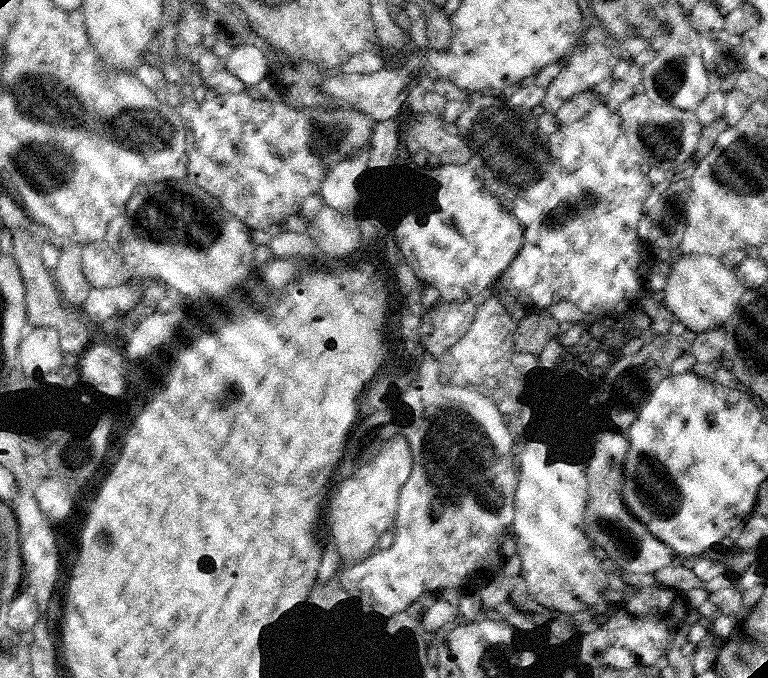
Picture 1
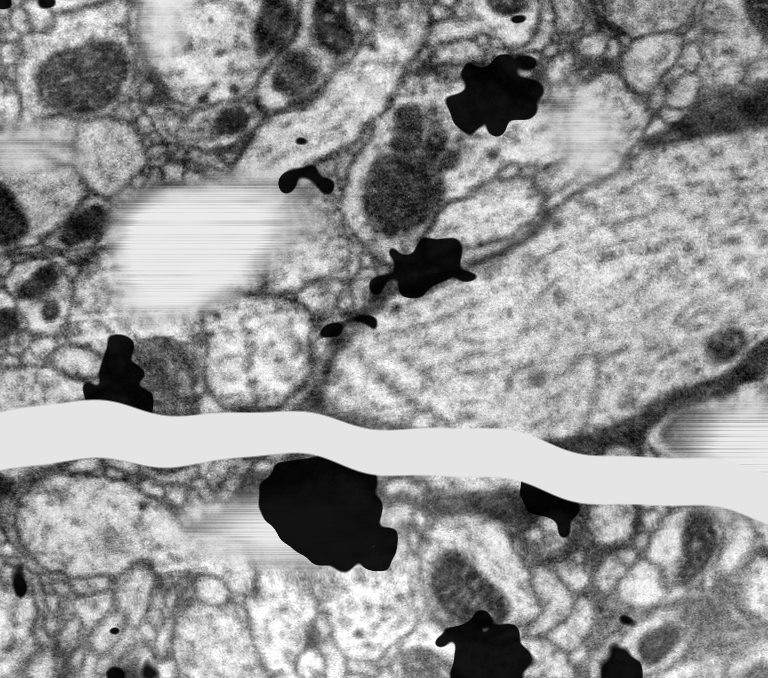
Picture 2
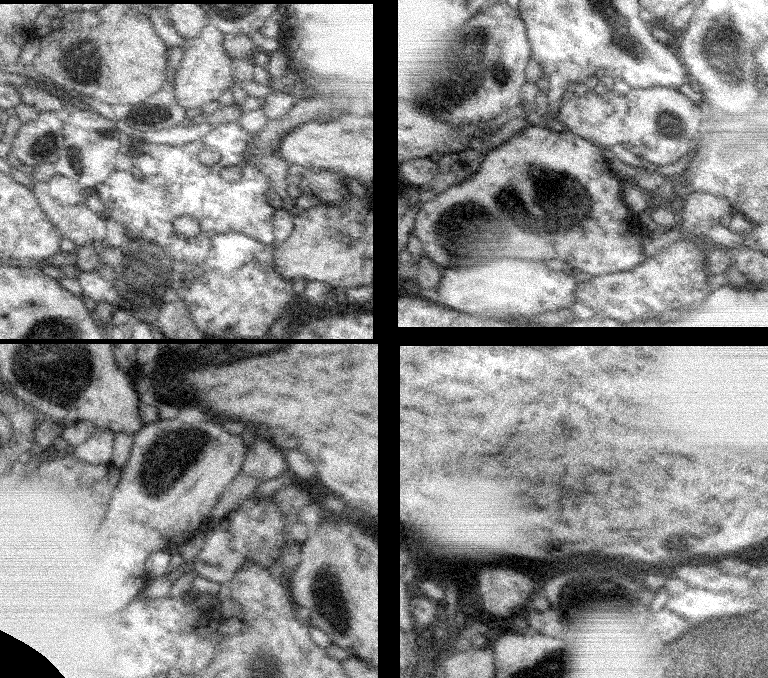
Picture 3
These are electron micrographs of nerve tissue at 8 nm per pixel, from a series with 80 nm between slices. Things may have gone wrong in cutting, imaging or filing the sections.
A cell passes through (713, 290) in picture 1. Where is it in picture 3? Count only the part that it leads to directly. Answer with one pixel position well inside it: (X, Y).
(205, 73)

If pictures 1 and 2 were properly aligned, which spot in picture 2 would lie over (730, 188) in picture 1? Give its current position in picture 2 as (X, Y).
(23, 206)

